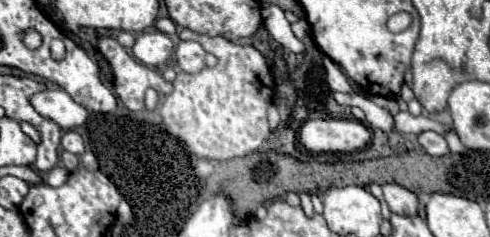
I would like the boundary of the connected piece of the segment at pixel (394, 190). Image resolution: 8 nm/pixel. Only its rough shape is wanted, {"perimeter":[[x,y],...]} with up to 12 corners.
{"perimeter":[[399,184],[383,194],[393,214],[417,216],[419,200]]}

